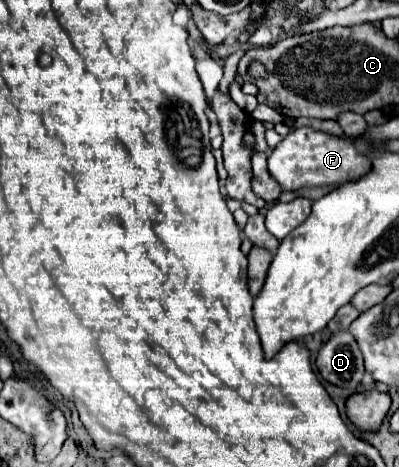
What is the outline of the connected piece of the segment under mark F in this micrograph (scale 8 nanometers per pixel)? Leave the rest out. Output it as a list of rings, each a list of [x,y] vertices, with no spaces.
[[[312,128],[292,130],[268,156],[268,172],[282,186],[282,190],[298,192],[302,188],[314,186],[340,186],[346,182],[360,180],[370,172],[370,162],[364,158],[350,142],[328,136],[324,132],[314,132]]]

